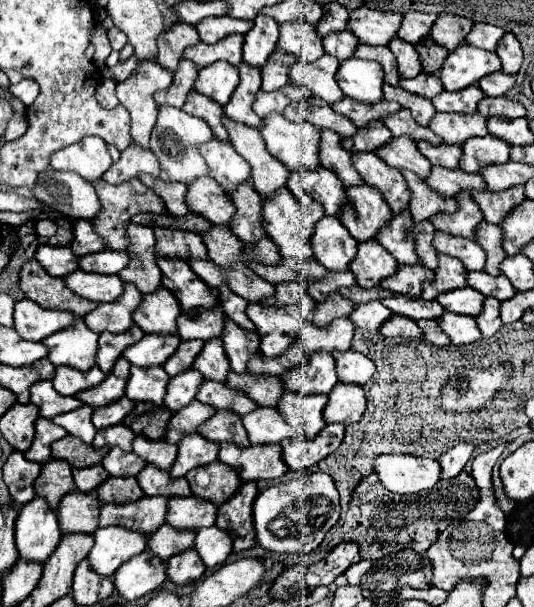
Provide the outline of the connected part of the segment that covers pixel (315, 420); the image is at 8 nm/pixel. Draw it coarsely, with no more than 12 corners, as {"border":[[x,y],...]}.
{"border":[[283,393],[277,409],[313,439],[323,427],[327,395]]}

